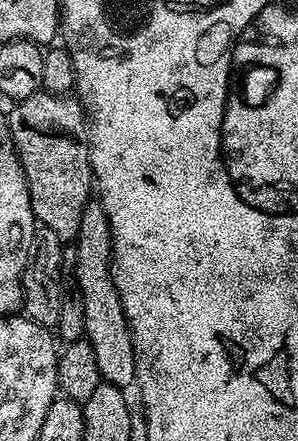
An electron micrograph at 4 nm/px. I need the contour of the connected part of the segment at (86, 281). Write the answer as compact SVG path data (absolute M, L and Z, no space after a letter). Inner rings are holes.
M90 200L86 204L82 212L82 224L78 224L78 232L74 239L75 246L77 286L75 289L80 295L86 312L84 338L90 344L90 348L94 348L94 361L98 364L101 379L111 386L131 387L136 380L134 344L130 336L126 312L122 312L122 300L118 296L118 288L114 288L112 279L110 220L99 201Z

